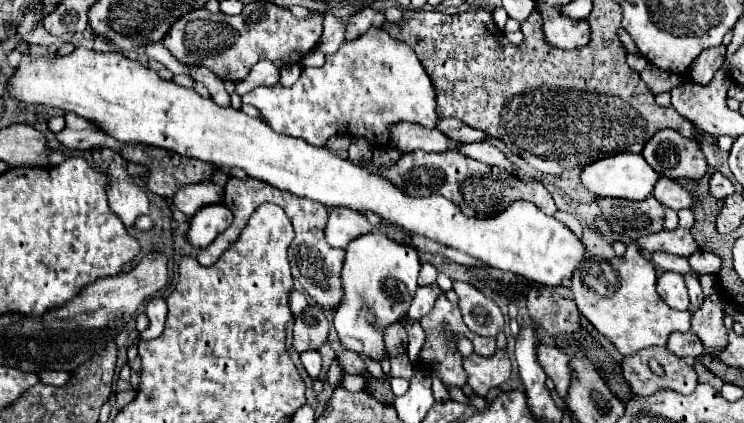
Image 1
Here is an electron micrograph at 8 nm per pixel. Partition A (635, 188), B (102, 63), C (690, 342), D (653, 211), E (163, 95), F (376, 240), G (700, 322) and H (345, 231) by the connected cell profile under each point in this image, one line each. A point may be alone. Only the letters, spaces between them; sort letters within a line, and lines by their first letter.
A
B E
C
D
F
G
H

